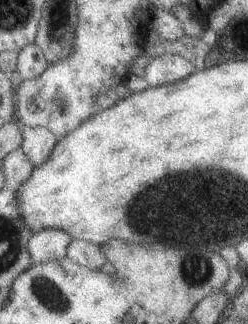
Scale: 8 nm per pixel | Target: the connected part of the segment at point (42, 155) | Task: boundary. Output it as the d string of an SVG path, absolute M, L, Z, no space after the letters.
M20 126L20 132L22 134L22 142L19 149L22 154L28 158L32 166L44 164L48 160L50 152L52 152L57 138L52 132L48 132L46 128L40 128L39 126L34 128Z

